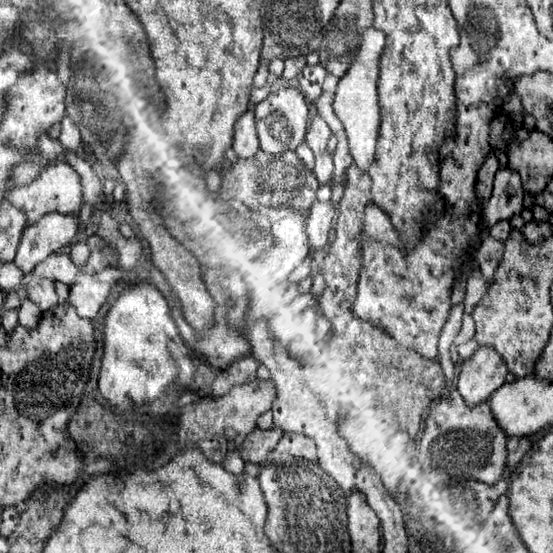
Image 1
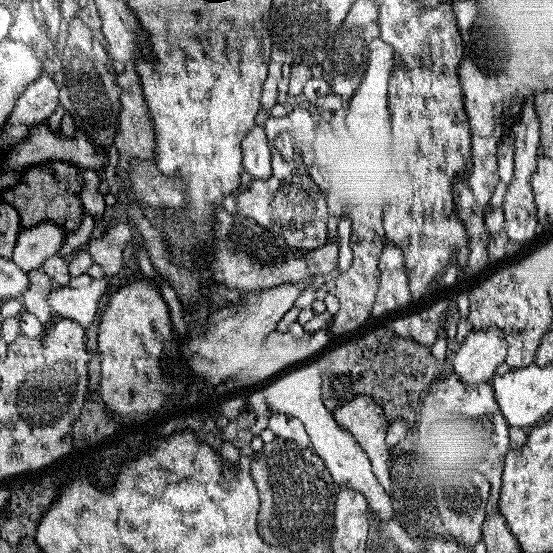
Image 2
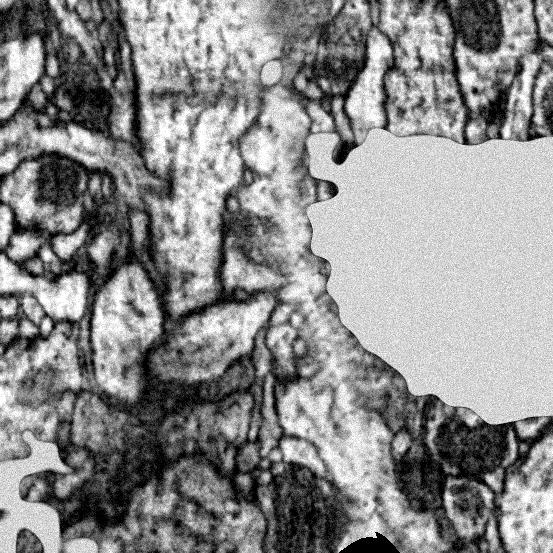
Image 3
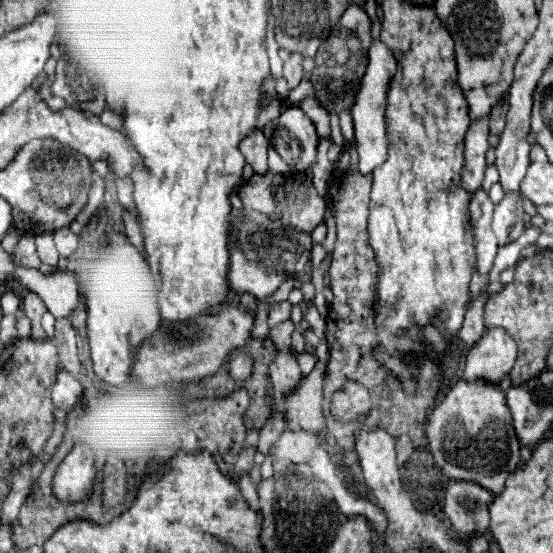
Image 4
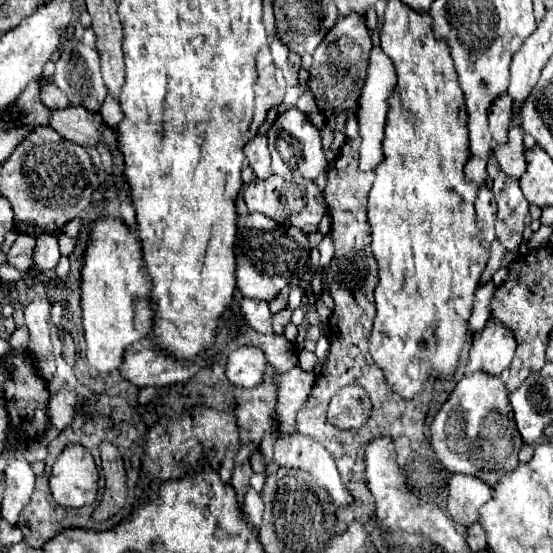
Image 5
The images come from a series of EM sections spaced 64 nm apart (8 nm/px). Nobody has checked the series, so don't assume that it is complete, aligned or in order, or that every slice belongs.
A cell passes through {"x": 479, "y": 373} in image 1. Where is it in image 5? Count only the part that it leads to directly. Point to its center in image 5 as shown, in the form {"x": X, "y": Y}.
{"x": 492, "y": 350}

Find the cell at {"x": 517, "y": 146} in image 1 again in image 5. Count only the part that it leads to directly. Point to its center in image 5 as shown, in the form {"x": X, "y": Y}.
{"x": 542, "y": 185}

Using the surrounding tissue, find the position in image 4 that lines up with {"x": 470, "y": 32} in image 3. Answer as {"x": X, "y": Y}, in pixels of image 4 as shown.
{"x": 471, "y": 38}

